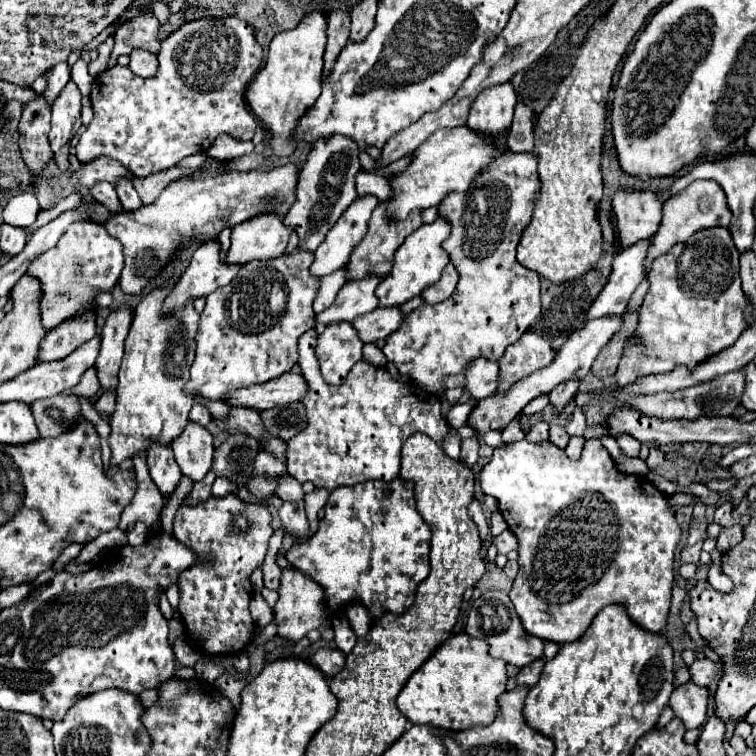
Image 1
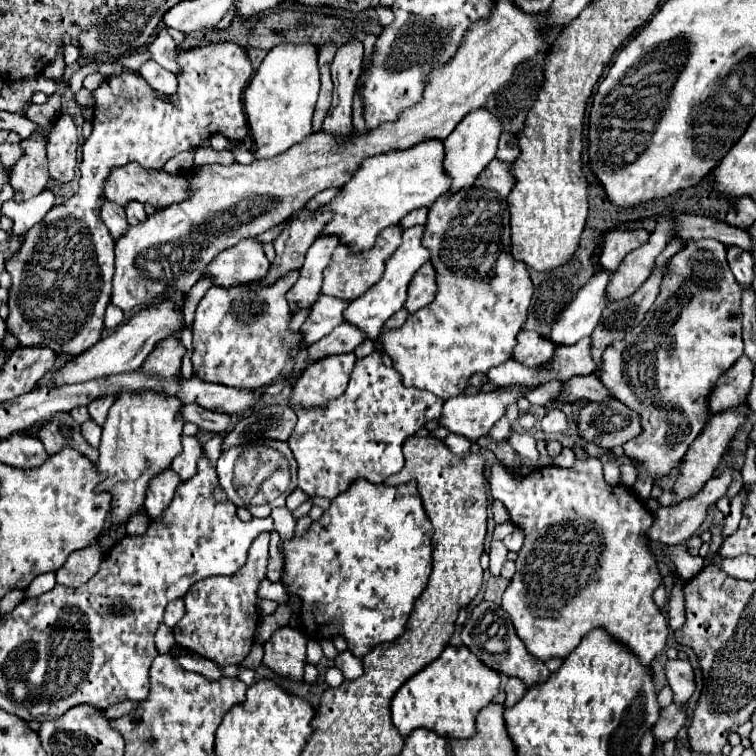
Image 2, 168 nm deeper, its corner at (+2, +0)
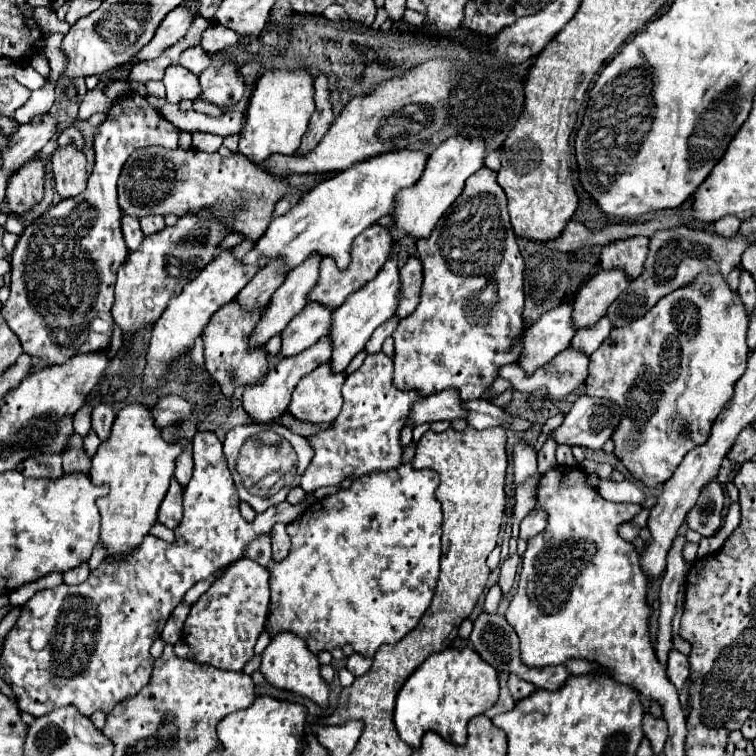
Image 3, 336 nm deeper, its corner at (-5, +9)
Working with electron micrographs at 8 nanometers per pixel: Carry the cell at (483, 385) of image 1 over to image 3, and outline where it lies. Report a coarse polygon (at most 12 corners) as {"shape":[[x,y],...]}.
{"shape":[[603,316],[593,328],[579,330],[571,346],[585,354],[609,336],[611,320]]}

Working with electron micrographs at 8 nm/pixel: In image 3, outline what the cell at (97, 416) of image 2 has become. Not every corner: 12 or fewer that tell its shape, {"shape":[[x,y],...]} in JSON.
{"shape":[[97,402],[93,408],[93,432],[107,440],[115,412]]}

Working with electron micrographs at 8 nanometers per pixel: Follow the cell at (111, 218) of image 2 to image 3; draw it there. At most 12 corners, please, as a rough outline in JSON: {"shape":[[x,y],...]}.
{"shape":[[123,216],[129,252],[139,248],[143,232],[137,218]]}

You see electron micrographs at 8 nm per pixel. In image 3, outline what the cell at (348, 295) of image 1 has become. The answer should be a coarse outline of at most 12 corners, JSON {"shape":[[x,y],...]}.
{"shape":[[307,304],[281,332],[283,356],[327,334],[331,310]]}

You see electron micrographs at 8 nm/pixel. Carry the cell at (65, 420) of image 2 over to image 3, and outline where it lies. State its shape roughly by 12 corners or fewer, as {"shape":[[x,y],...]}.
{"shape":[[73,434],[63,456],[63,472],[89,474],[91,458],[83,438]]}

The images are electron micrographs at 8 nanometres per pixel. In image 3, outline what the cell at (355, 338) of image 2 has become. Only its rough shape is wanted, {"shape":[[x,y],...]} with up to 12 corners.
{"shape":[[327,336],[243,392],[253,424],[287,410],[297,382],[331,356]]}

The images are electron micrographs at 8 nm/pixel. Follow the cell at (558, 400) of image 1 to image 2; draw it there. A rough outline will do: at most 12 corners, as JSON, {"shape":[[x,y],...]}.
{"shape":[[550,409],[540,427],[546,433],[566,431],[568,417]]}

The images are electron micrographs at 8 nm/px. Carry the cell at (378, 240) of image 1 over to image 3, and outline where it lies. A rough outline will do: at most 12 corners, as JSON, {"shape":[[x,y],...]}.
{"shape":[[371,226],[355,238],[351,264],[323,260],[309,302],[335,310],[371,282],[391,254],[391,234]]}

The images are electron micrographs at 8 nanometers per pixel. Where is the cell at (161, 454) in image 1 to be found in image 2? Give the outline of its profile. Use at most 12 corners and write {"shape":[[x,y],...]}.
{"shape":[[172,469],[152,477],[144,507],[158,519],[170,505],[180,477]]}

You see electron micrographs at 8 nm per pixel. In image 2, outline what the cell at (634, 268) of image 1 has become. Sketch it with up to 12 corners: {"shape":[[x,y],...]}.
{"shape":[[600,269],[558,317],[552,343],[574,345],[592,335],[612,271]]}

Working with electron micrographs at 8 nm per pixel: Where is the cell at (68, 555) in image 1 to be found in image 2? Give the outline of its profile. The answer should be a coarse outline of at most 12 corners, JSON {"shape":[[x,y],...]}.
{"shape":[[44,573],[26,589],[36,597],[56,585],[56,573]]}

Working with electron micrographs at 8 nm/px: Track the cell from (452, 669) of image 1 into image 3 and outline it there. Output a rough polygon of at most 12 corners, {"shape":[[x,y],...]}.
{"shape":[[473,648],[429,656],[397,694],[399,736],[455,746],[499,696]]}

